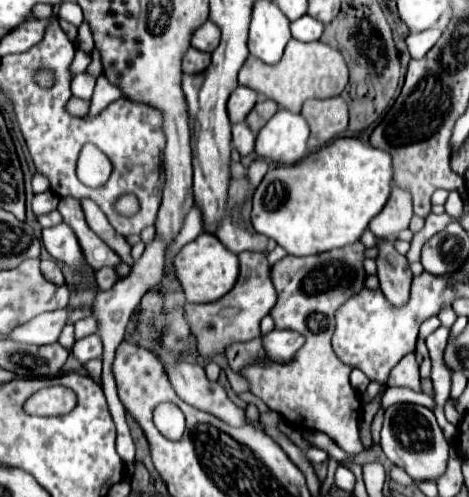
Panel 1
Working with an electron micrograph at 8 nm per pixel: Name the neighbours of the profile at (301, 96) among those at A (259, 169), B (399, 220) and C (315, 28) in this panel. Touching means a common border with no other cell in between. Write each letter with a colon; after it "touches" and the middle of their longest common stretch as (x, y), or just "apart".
A: apart
B: apart
C: touches (305, 41)

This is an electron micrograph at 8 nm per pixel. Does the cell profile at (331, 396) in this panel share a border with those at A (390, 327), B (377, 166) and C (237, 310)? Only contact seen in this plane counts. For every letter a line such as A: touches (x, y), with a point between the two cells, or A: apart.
A: touches (334, 329)
B: touches (322, 252)
C: touches (274, 288)

